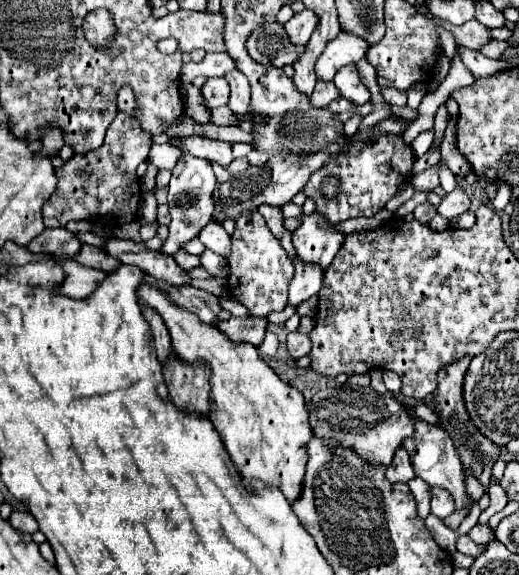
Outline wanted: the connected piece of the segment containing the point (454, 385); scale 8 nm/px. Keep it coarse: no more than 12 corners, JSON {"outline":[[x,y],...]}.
{"outline":[[471,357],[439,371],[433,409],[463,469],[485,491],[501,449],[465,409]]}

